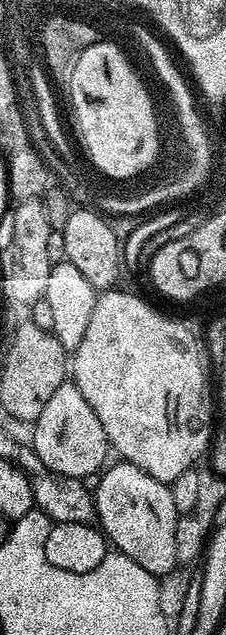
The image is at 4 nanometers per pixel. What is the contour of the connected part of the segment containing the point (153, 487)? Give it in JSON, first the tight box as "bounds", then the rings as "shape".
{"bounds":[92,459,180,577],"shape":[[[121,459],[115,462],[97,478],[98,486],[92,489],[97,524],[117,552],[128,555],[132,563],[140,563],[140,567],[154,577],[166,577],[179,565],[176,527],[180,514],[176,503],[172,503],[169,484],[152,479],[152,475],[140,471],[140,467],[132,463]]]}

